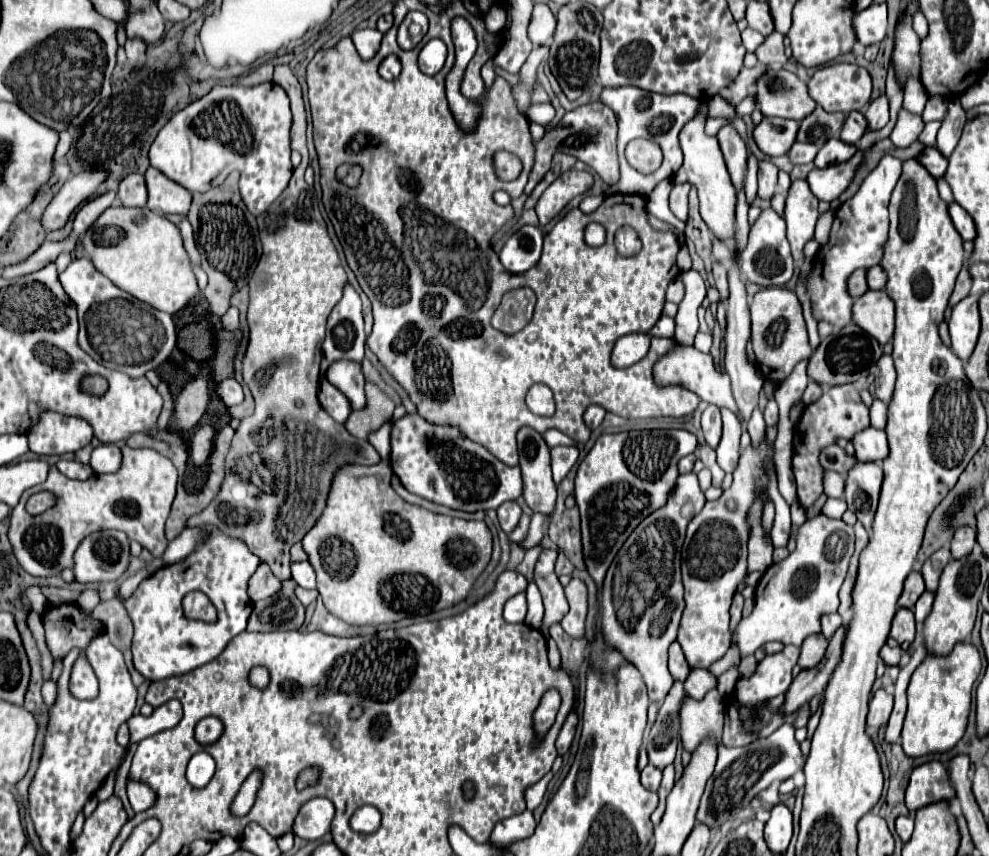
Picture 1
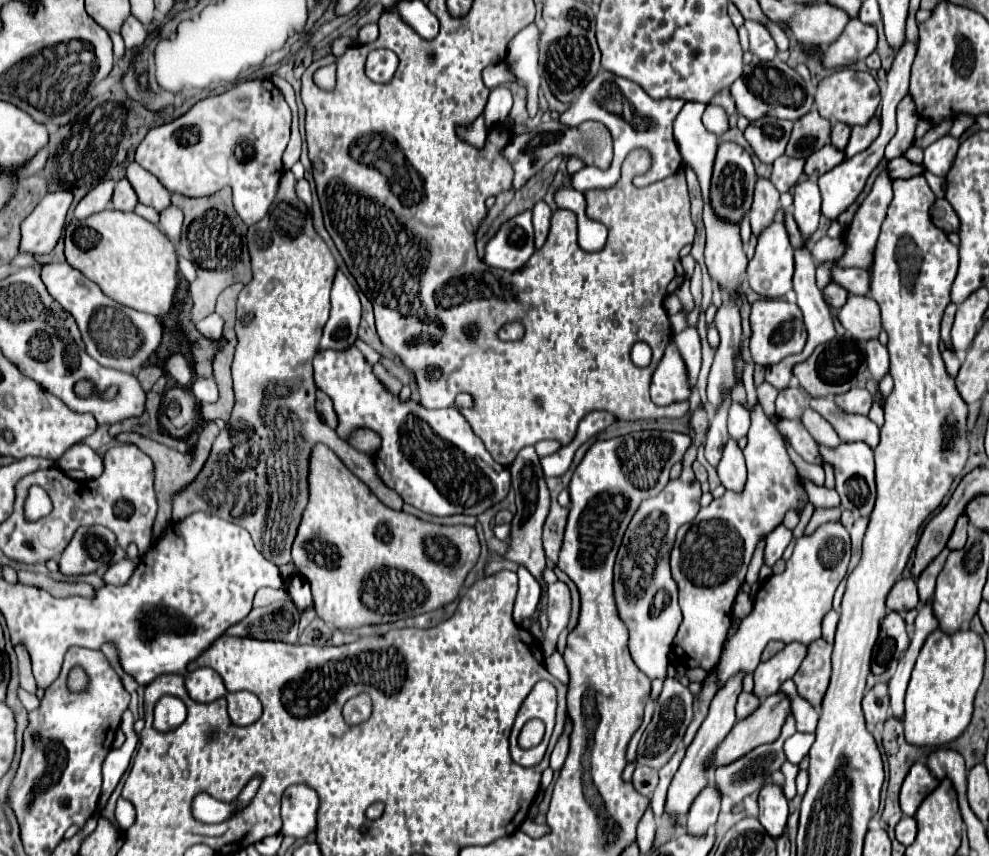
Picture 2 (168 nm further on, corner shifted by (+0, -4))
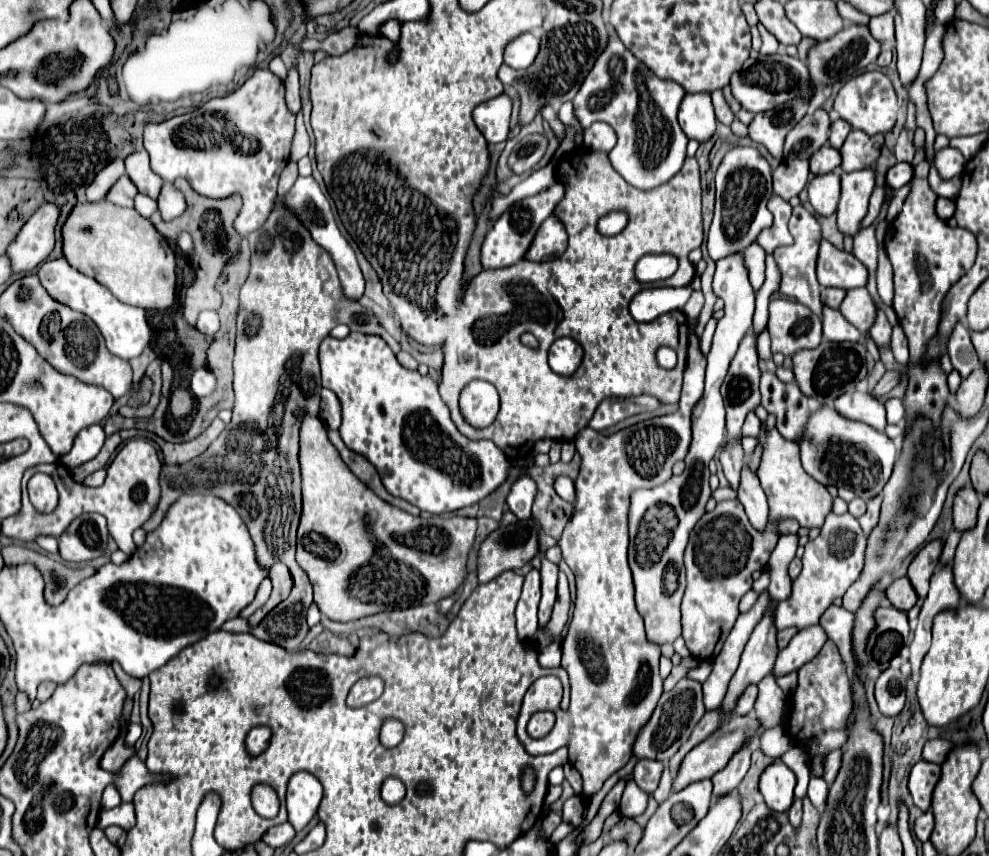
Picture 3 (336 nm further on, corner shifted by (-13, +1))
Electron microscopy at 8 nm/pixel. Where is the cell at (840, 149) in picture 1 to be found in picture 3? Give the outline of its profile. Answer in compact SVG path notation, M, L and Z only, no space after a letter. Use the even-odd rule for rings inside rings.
M824 145L822 149L818 149L812 157L810 157L810 171L814 175L822 175L822 173L830 173L834 169L840 167L840 153L838 149L834 149L832 145Z

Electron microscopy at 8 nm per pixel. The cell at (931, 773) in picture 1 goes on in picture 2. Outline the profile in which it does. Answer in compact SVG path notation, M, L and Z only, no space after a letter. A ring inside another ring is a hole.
M915 762L901 788L901 810L905 816L915 816L917 808L939 786L939 780L923 762Z

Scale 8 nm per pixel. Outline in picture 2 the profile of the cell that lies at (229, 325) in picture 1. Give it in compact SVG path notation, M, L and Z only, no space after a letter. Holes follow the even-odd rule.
M211 314L207 318L203 318L201 322L197 322L197 328L203 336L211 338L211 340L221 340L223 338L223 326L225 320L219 314Z

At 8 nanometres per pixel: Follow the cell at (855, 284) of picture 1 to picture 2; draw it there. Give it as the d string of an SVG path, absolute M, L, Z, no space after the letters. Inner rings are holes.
M833 282L825 288L825 300L831 304L831 306L835 306L835 308L839 308L839 306L843 306L843 302L847 302L847 298L849 298L849 294L847 294L847 290L843 290L843 286L835 286Z

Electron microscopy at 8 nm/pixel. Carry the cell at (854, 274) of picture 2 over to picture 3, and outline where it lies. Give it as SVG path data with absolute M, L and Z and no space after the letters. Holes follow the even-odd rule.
M828 241L820 243L818 255L818 281L822 287L866 287L868 271L866 267L850 253L836 249Z

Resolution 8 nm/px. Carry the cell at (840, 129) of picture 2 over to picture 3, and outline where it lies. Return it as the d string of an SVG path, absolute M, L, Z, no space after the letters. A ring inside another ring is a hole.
M838 119L838 121L834 121L832 125L830 125L830 145L832 147L836 147L836 149L840 149L840 145L844 143L844 139L848 137L848 133L850 133L850 125L846 123L846 121L842 121L842 119Z

